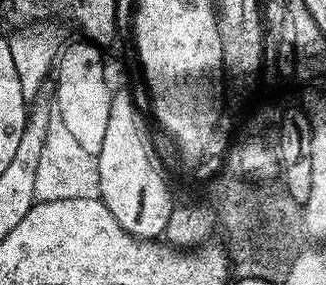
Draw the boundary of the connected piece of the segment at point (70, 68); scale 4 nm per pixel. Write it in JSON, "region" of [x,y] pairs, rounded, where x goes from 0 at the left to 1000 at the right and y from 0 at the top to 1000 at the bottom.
{"region":[[[242,144],[221,151],[181,182],[178,218],[166,235],[166,277],[172,263],[172,347],[166,344],[166,389],[178,407],[181,442],[196,446],[227,477],[227,495],[264,523],[264,537],[304,544],[313,523],[313,495],[325,484],[325,425],[337,411],[337,354],[344,316],[325,298],[325,270],[313,270],[322,196],[307,196],[310,168],[279,144]]]}

